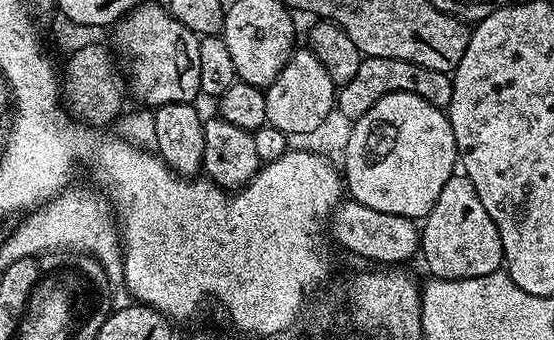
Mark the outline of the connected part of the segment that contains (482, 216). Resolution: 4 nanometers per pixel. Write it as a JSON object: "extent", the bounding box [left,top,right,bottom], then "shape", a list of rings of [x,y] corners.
{"extent":[421,173,504,279],"shape":[[[456,173],[449,181],[445,181],[445,189],[441,189],[437,205],[433,205],[427,218],[422,220],[421,259],[427,262],[430,274],[437,279],[485,277],[504,266],[503,246],[497,225],[493,225],[493,217],[485,213],[485,205],[481,205],[481,197],[477,197],[477,189],[473,189],[473,181],[469,181],[466,175]]]}

